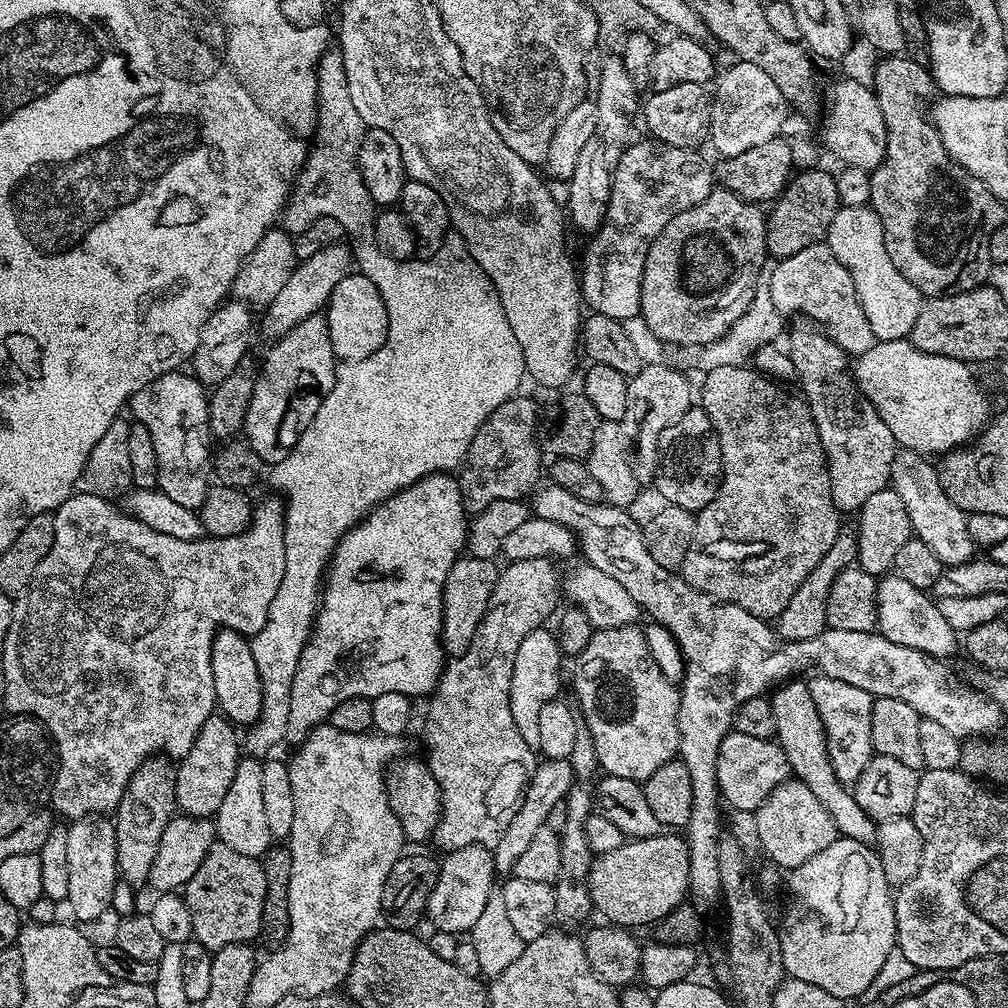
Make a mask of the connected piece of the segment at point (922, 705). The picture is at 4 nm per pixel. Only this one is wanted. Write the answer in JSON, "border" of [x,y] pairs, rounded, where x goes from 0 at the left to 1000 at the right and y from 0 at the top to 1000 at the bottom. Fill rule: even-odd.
{"border":[[[547,478],[541,480],[540,485],[537,483],[531,489],[532,497],[527,497],[527,507],[531,511],[564,524],[573,533],[573,544],[577,552],[579,548],[578,555],[600,569],[605,569],[605,573],[610,573],[616,581],[621,581],[621,589],[625,589],[625,593],[629,593],[629,597],[642,610],[644,607],[650,618],[656,619],[668,630],[679,651],[679,674],[673,679],[675,685],[673,753],[681,760],[681,764],[685,764],[685,784],[688,784],[688,796],[685,800],[685,815],[681,822],[681,832],[685,847],[683,883],[686,896],[691,902],[706,901],[709,897],[713,898],[716,893],[716,882],[712,871],[716,791],[710,771],[710,757],[712,740],[716,740],[716,732],[727,725],[726,713],[732,700],[736,700],[736,696],[741,696],[743,692],[749,690],[765,688],[771,681],[809,665],[813,670],[831,673],[831,677],[843,677],[843,681],[851,681],[851,685],[859,685],[866,692],[870,690],[895,692],[895,696],[907,700],[907,704],[913,711],[931,716],[936,722],[942,724],[942,728],[953,732],[968,732],[976,728],[979,722],[991,720],[994,713],[992,701],[980,691],[979,687],[947,675],[937,660],[939,658],[934,657],[930,652],[921,651],[918,647],[912,647],[903,641],[891,641],[891,637],[883,637],[883,633],[874,631],[869,625],[856,627],[820,622],[815,625],[815,629],[808,629],[808,633],[772,638],[772,632],[763,616],[754,615],[748,609],[727,599],[708,597],[706,592],[685,582],[679,576],[678,570],[664,565],[661,562],[653,562],[653,558],[649,558],[649,554],[645,554],[641,546],[636,517],[634,515],[631,517],[623,504],[613,504],[602,498],[586,500],[573,494],[573,490],[565,490],[565,486],[558,486],[558,482]]]}

